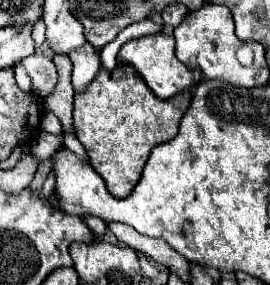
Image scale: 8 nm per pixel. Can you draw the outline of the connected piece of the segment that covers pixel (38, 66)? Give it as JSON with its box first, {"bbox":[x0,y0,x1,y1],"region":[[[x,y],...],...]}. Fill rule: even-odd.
{"bbox":[22,54,56,96],"region":[[[32,54],[22,60],[28,76],[32,78],[32,88],[38,90],[38,96],[48,96],[56,86],[56,66],[52,58],[42,54]]]}

